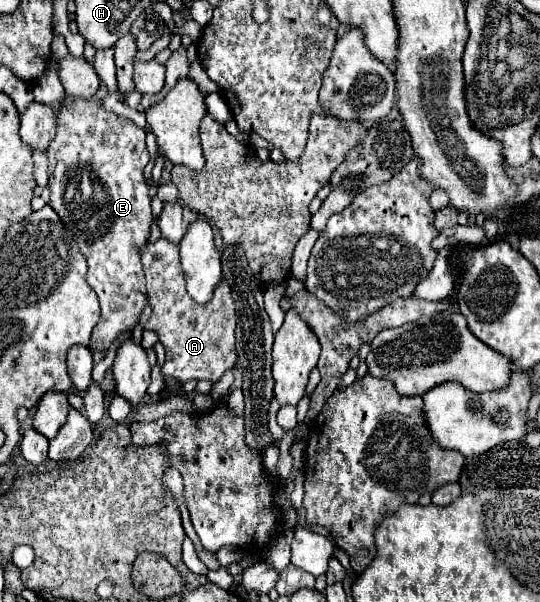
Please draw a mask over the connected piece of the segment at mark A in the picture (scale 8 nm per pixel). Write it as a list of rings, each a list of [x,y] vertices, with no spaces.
[[[159,237],[155,243],[147,241],[141,247],[141,263],[147,277],[147,295],[151,305],[151,315],[143,325],[143,331],[157,333],[159,341],[167,349],[167,359],[161,367],[163,375],[179,381],[205,379],[217,383],[221,375],[227,369],[231,369],[237,361],[237,349],[235,349],[237,319],[229,283],[221,279],[211,301],[207,301],[205,305],[195,303],[185,289],[177,243],[163,237]]]

